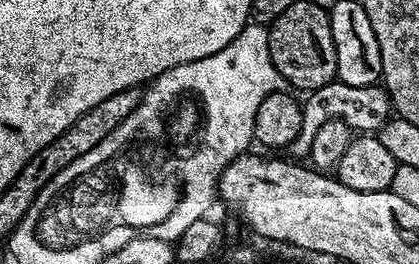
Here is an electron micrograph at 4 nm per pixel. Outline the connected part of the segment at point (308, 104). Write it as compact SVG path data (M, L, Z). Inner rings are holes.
M334 78L327 86L319 86L304 97L301 113L303 114L303 126L299 126L299 134L288 147L288 151L294 152L292 155L297 158L308 157L311 142L315 138L319 126L323 126L323 122L348 120L351 122L354 133L380 133L383 125L391 119L391 101L389 93L380 83L371 86L347 86L342 80Z

